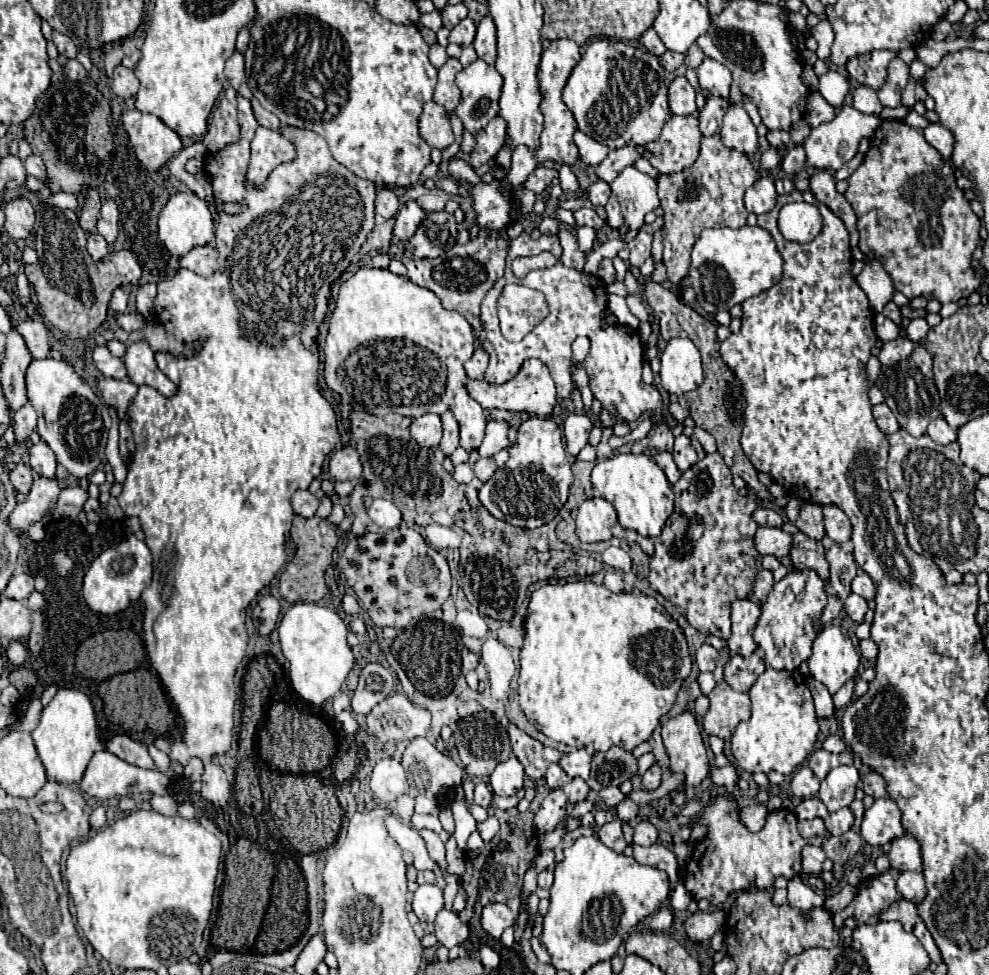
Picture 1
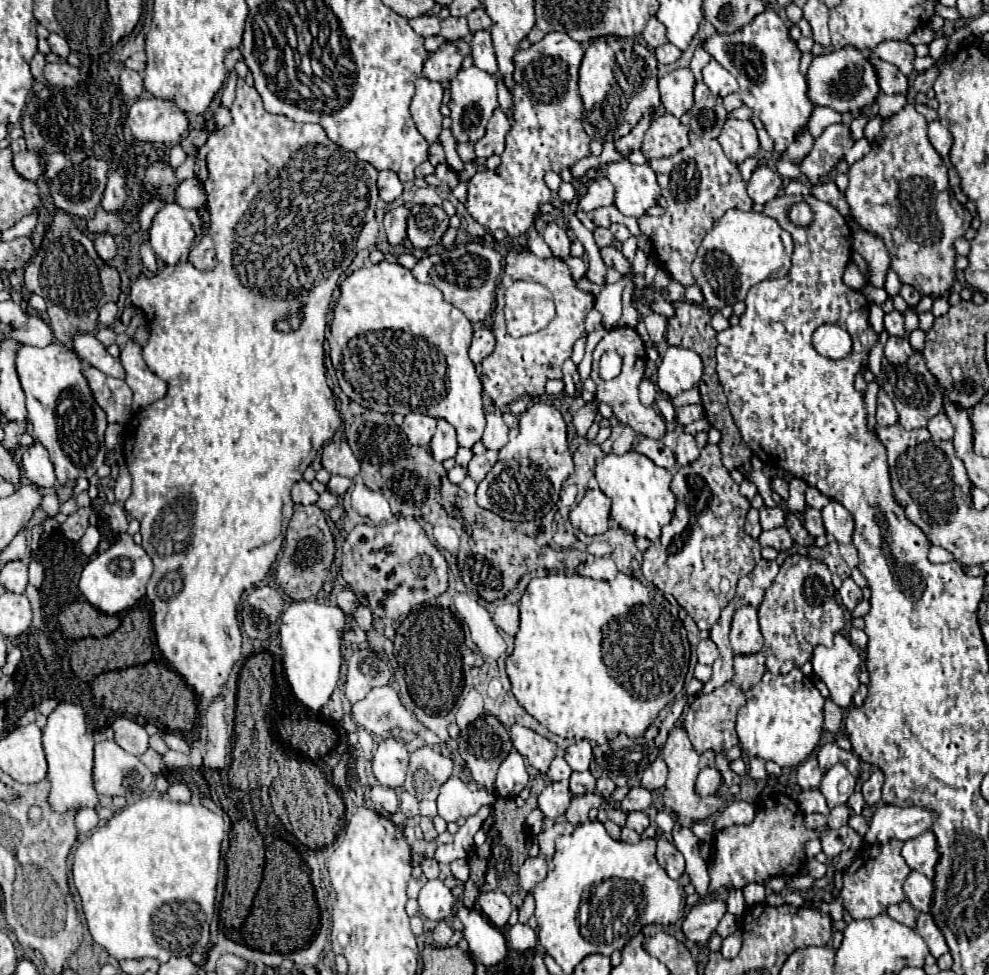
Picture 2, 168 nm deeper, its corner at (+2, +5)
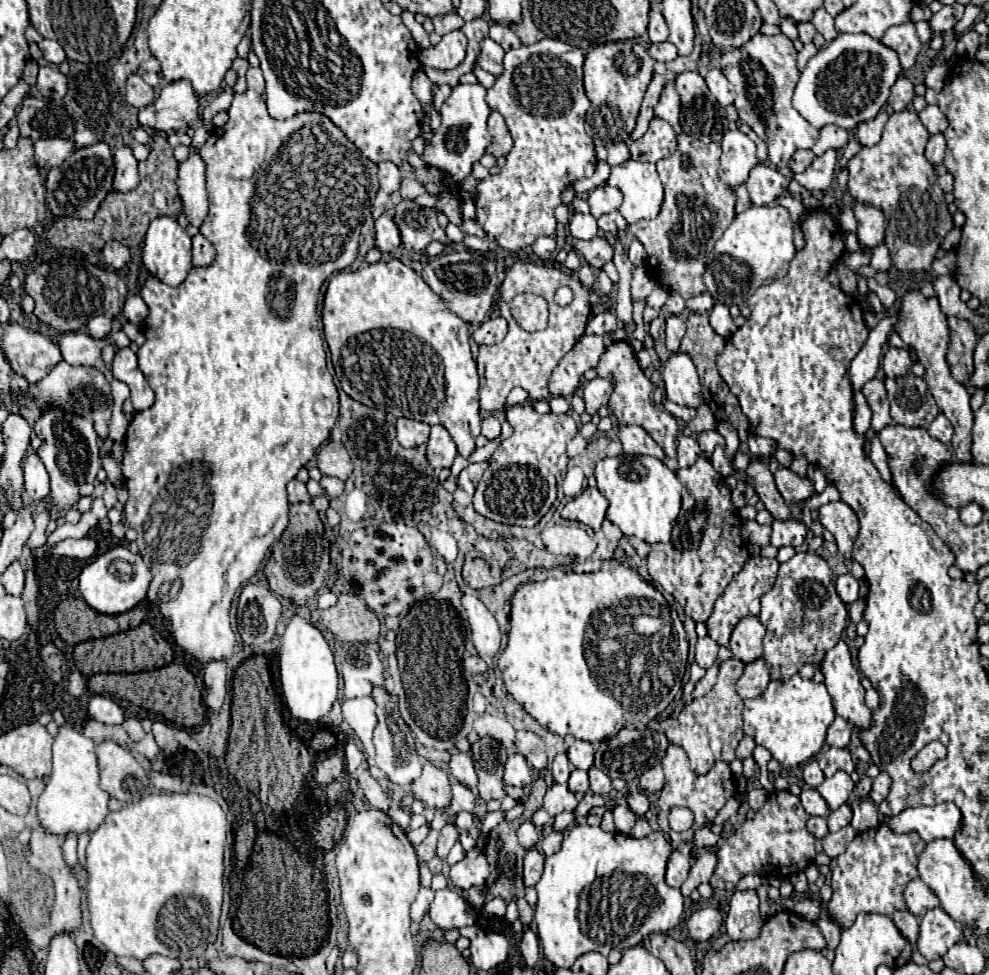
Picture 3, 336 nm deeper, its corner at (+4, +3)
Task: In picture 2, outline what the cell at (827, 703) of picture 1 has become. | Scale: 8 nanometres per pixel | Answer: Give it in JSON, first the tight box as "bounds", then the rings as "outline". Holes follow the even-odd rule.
{"bounds":[823,699,843,733],"outline":[[[825,699],[825,707],[823,707],[823,717],[825,717],[825,727],[831,733],[837,733],[841,727],[841,719],[843,719],[843,709],[837,707],[837,703],[833,703],[833,699]]]}

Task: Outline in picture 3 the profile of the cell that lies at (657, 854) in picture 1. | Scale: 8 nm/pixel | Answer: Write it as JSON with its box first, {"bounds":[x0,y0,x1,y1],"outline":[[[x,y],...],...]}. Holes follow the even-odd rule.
{"bounds":[667,851,689,889],"outline":[[[673,851],[667,863],[667,885],[679,889],[681,883],[687,879],[689,875],[689,857],[683,855],[681,851]]]}

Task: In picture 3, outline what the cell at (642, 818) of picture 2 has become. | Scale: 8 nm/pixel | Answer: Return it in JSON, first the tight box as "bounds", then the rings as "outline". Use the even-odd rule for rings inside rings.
{"bounds":[613,803,637,833],"outline":[[[617,803],[613,807],[613,817],[615,817],[615,831],[617,833],[629,833],[631,827],[635,825],[635,819],[637,819],[627,803]]]}

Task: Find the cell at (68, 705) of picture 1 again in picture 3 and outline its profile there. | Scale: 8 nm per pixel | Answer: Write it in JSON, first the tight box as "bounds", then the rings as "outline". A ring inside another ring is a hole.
{"bounds":[37,727,109,837],"outline":[[[59,727],[53,743],[53,773],[45,791],[37,801],[37,817],[45,833],[67,837],[83,833],[95,833],[103,825],[109,809],[109,795],[99,787],[99,769],[95,757],[95,741],[81,735],[77,729]]]}

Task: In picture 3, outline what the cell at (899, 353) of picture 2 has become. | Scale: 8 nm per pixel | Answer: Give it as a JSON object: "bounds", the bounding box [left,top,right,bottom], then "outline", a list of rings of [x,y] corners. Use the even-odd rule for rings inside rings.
{"bounds":[883,349,911,377],"outline":[[[889,349],[883,357],[883,371],[887,377],[903,377],[911,371],[911,355],[907,349]]]}

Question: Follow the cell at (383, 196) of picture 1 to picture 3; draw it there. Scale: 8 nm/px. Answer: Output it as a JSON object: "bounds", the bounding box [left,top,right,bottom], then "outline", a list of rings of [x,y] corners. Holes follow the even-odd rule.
{"bounds":[379,161,401,193],"outline":[[[391,161],[379,163],[379,183],[381,183],[381,189],[385,189],[387,193],[399,191],[399,185],[401,185],[399,167],[395,163],[391,163]]]}

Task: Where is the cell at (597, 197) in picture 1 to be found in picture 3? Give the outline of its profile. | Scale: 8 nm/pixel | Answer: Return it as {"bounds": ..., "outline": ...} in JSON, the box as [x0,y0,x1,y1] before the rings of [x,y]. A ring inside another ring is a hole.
{"bounds":[587,185,623,219],"outline":[[[601,185],[601,187],[597,187],[597,189],[593,189],[589,193],[589,199],[587,201],[589,201],[589,207],[591,207],[591,215],[595,219],[599,219],[605,213],[617,211],[619,205],[621,205],[621,201],[623,201],[623,195],[615,187]]]}

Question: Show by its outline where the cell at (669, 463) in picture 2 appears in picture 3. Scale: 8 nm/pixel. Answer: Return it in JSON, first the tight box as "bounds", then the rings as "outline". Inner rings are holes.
{"bounds":[619,425,665,459],"outline":[[[619,425],[619,439],[623,451],[629,455],[651,455],[657,459],[665,459],[663,449],[639,425]]]}

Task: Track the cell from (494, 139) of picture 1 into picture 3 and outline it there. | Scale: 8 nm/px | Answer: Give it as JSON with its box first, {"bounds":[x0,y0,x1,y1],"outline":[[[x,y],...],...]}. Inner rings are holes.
{"bounds":[487,111,513,157],"outline":[[[493,111],[489,115],[489,133],[491,133],[493,141],[491,141],[489,149],[487,149],[487,153],[495,155],[495,157],[505,157],[513,149],[513,139],[509,135],[505,119],[497,111]]]}

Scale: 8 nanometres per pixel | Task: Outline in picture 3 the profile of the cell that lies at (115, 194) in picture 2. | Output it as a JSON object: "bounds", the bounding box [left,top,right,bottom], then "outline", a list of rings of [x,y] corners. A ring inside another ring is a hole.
{"bounds":[113,147,139,191],"outline":[[[119,147],[115,151],[115,181],[113,181],[113,189],[115,191],[129,191],[135,189],[135,185],[139,185],[139,169],[137,169],[137,159],[131,151],[131,147]]]}

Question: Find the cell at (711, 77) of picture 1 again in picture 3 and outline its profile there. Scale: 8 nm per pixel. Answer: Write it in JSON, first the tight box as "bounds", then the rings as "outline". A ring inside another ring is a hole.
{"bounds":[705,67,735,107],"outline":[[[711,67],[711,69],[705,73],[705,81],[707,81],[709,91],[717,97],[717,101],[719,101],[723,107],[727,107],[727,105],[733,103],[733,99],[735,99],[735,89],[733,89],[733,85],[725,79],[725,75],[721,73],[719,67]]]}

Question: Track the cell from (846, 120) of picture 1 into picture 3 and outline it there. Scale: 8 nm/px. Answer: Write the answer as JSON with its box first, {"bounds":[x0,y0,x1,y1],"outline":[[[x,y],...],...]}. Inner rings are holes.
{"bounds":[793,149,837,191],"outline":[[[829,149],[821,157],[817,157],[807,171],[795,175],[793,179],[801,183],[809,191],[825,191],[833,183],[833,171],[837,165],[837,151]]]}

